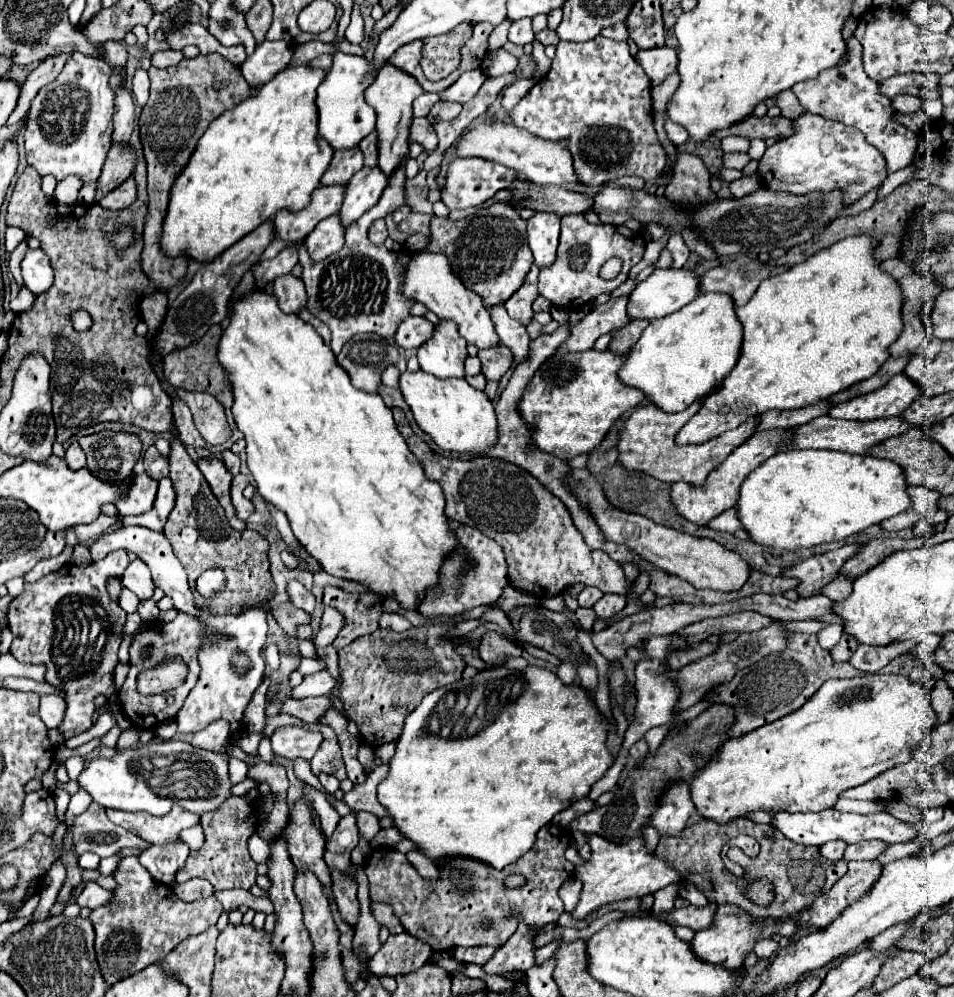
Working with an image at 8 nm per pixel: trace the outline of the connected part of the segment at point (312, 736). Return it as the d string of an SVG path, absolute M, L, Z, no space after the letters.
M283 726L275 730L275 734L271 736L271 742L273 742L273 752L277 756L289 758L289 760L295 760L295 758L311 760L319 744L323 742L323 736L321 732L311 732L301 726Z

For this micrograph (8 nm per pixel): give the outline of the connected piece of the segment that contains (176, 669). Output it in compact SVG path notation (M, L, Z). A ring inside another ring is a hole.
M171 660L169 664L161 664L161 668L153 668L139 676L139 692L149 694L163 694L169 692L185 682L187 666L181 660Z

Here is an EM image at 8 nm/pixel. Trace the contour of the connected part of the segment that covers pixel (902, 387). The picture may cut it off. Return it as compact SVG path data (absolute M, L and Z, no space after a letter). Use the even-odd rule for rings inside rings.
M905 374L893 376L885 386L873 390L865 396L857 396L849 402L837 404L829 410L829 416L843 420L877 420L899 416L909 404L921 396L921 388L913 384Z

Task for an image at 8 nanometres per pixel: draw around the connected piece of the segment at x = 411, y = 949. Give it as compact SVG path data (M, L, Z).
M397 934L389 936L387 944L381 946L381 950L367 960L367 968L361 968L361 978L367 980L367 976L403 976L417 968L421 968L429 958L433 950L427 944L421 944L421 940L409 936L409 934Z

